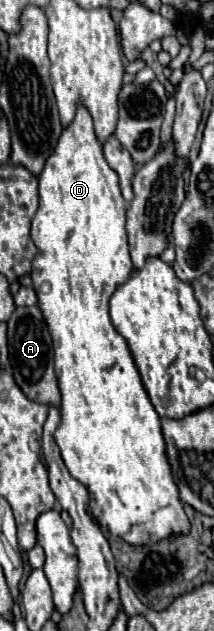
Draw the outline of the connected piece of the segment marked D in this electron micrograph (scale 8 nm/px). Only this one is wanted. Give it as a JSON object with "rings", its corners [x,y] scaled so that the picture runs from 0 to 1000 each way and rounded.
{"rings":[[[364,165],[346,190],[290,206],[178,285],[187,326],[150,349],[140,374],[187,396],[187,406],[159,409],[140,437],[178,466],[178,485],[252,539],[252,580],[290,624],[290,669],[252,694],[290,716],[290,729],[336,758],[411,773],[421,808],[449,827],[505,843],[579,853],[598,862],[701,862],[785,846],[869,843],[879,821],[776,729],[748,659],[673,618],[589,539],[542,526],[505,498],[523,463],[551,450],[589,447],[617,431],[589,377],[598,323],[570,311],[551,276],[477,244],[477,228],[439,212],[430,184],[393,165]]]}

